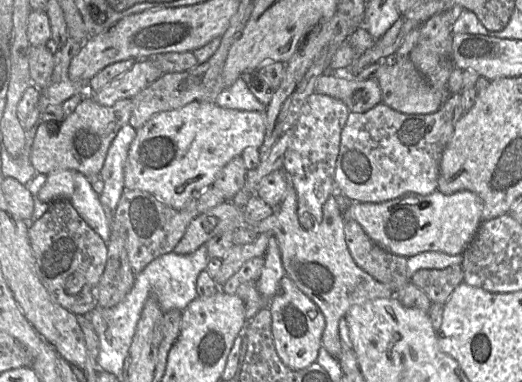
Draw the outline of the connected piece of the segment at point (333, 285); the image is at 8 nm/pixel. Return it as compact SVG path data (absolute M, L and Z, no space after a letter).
M290 183L282 201L269 217L243 228L257 234L270 234L277 239L286 275L323 313L325 328L322 345L338 360L341 355L339 321L345 317L348 309L366 300L395 296L390 287L361 269L352 258L345 241L344 212L336 193L330 195L323 205L323 218L317 230L307 230L301 226L296 190Z

